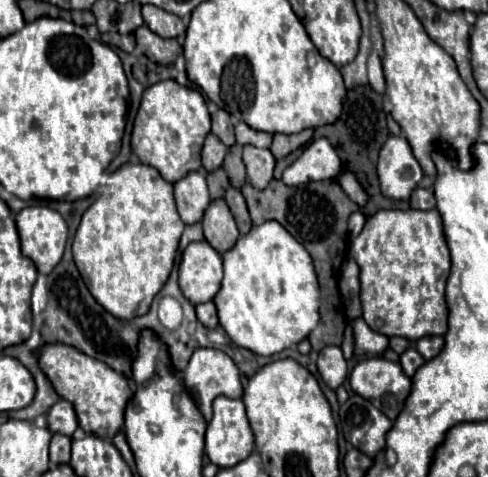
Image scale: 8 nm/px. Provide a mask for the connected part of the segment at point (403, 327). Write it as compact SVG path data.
M378 210L366 220L364 230L350 240L348 254L360 266L362 318L374 332L384 336L402 336L412 342L424 336L446 334L448 308L444 302L444 288L450 274L450 252L438 210Z

